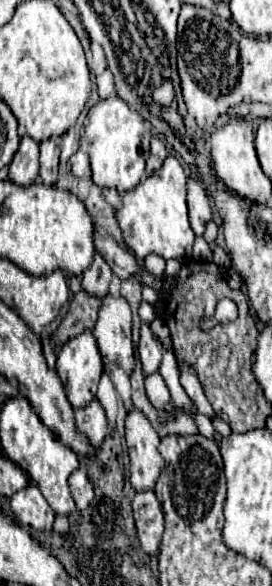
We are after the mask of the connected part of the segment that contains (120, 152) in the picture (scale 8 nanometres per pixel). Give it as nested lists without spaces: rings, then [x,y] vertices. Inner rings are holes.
[[[118,98],[100,100],[88,112],[88,126],[80,138],[80,150],[88,152],[92,164],[92,180],[96,186],[116,188],[118,192],[128,192],[138,186],[144,176],[146,160],[150,154],[150,130],[148,124],[138,116],[138,112],[130,110],[130,106]]]

